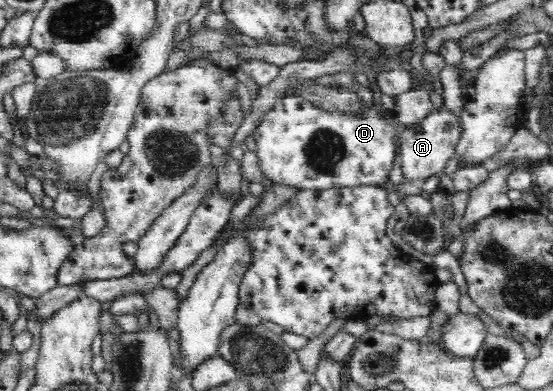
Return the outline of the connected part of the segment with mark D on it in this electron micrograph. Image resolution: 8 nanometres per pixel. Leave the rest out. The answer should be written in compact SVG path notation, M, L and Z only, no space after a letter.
M286 96L278 99L270 112L261 120L254 131L256 154L259 169L265 179L276 185L287 185L299 190L326 190L330 187L357 187L360 185L381 186L389 179L393 169L393 159L397 157L397 137L405 131L406 126L393 113L385 115L383 109L377 109L375 101L367 107L361 101L359 110L327 111L308 102L301 96Z

